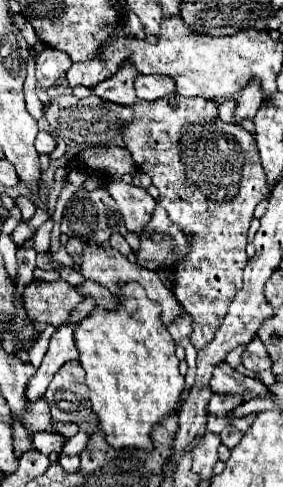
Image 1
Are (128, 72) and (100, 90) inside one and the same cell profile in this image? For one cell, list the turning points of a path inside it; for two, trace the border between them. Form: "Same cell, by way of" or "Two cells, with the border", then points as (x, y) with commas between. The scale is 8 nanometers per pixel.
Same cell, by way of (100, 89)

